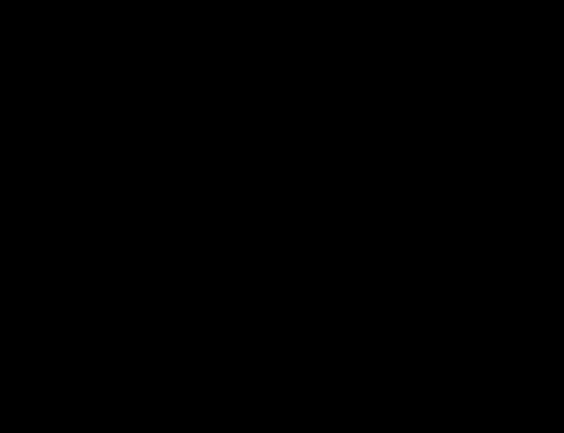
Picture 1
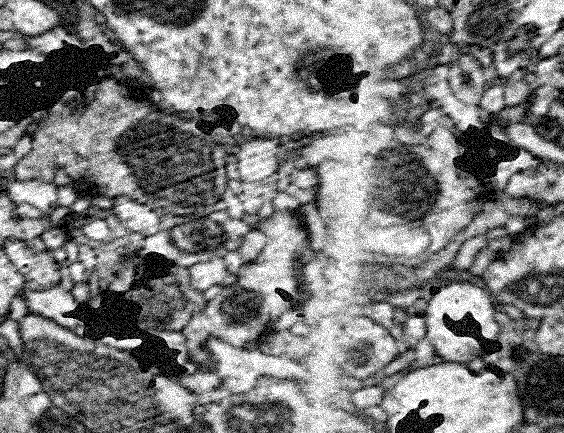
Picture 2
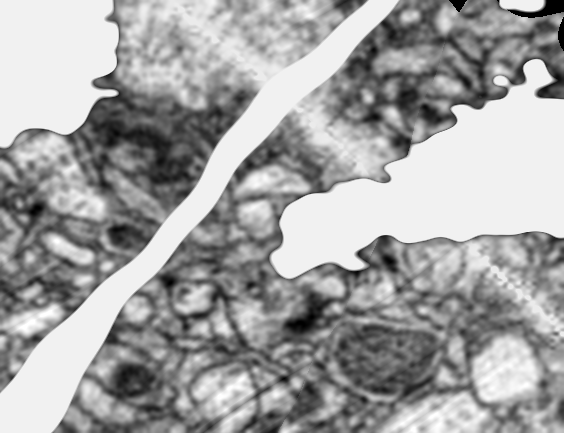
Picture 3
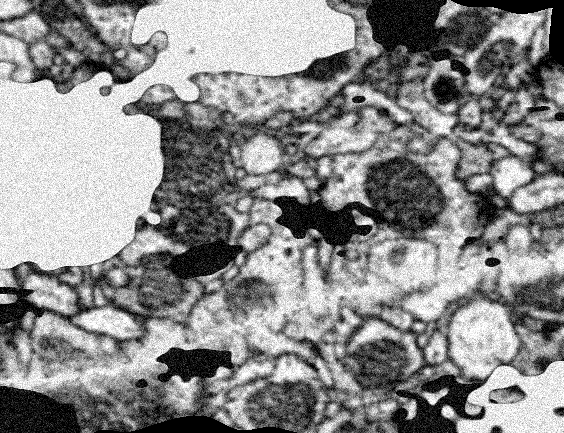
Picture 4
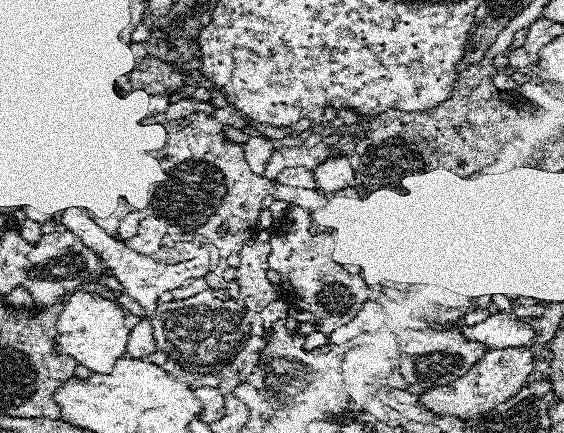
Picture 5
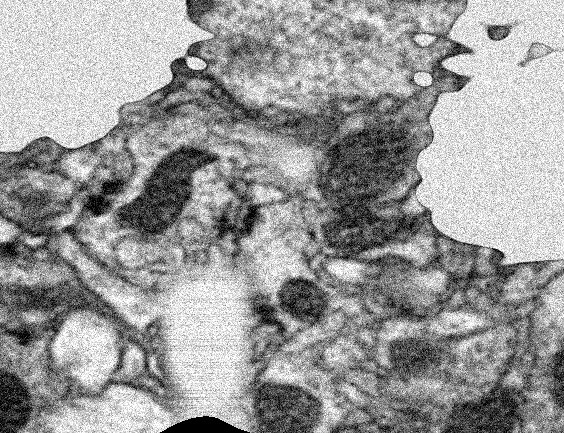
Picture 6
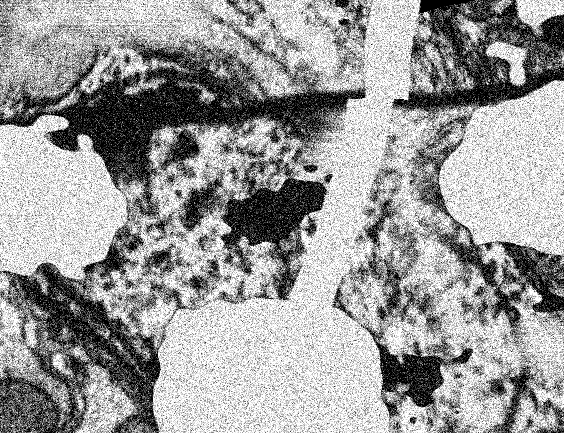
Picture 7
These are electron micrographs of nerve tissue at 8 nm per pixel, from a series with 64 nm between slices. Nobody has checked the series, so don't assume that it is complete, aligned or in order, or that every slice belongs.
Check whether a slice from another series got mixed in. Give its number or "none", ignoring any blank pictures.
7

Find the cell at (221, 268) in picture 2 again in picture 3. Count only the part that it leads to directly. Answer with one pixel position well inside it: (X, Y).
(192, 298)

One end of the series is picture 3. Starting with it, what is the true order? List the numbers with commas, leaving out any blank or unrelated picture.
3, 5, 6, 4, 2

